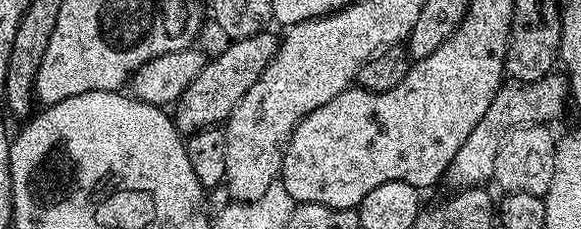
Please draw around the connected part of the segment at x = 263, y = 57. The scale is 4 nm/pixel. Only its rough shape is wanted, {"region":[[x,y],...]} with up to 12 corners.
{"region":[[257,33],[210,56],[175,103],[182,135],[228,121],[277,53]]}

